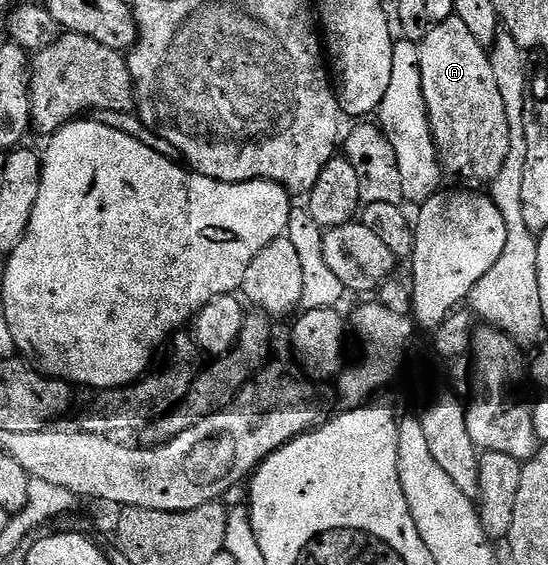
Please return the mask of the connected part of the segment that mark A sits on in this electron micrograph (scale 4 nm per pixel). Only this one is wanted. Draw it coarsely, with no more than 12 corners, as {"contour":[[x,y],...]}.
{"contour":[[463,21],[418,44],[448,176],[490,181],[511,150],[488,48]]}

